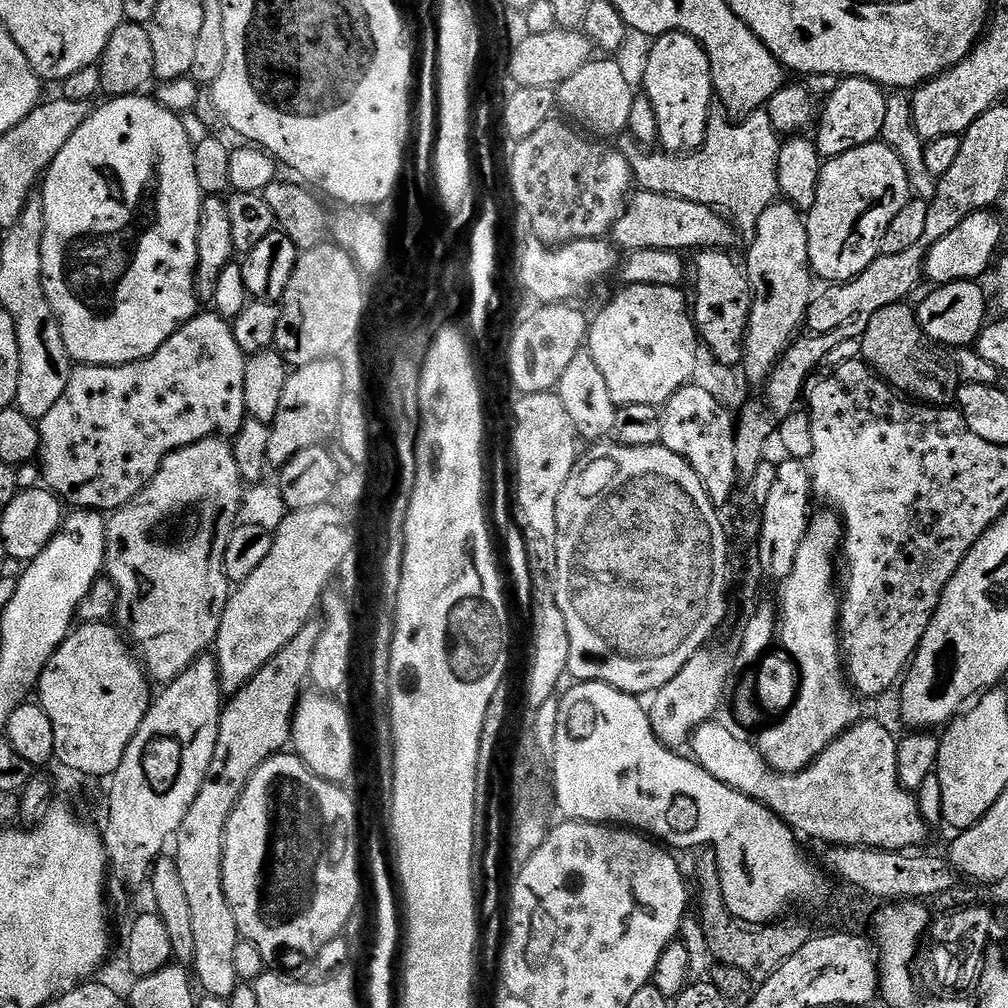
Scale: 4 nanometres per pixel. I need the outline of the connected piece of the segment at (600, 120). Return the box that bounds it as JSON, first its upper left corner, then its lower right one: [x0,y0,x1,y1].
[557,58,636,134]

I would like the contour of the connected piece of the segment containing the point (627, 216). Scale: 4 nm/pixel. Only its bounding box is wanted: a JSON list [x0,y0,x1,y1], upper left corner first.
[610,191,738,253]

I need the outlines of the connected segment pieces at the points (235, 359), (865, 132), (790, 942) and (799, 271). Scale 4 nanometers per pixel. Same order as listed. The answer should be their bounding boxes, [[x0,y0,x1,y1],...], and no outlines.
[[38,310,247,514],[814,76,888,159],[696,850,812,983],[742,202,814,382]]

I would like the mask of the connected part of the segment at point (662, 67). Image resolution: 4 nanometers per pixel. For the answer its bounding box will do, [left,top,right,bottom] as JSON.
[642,32,714,154]

